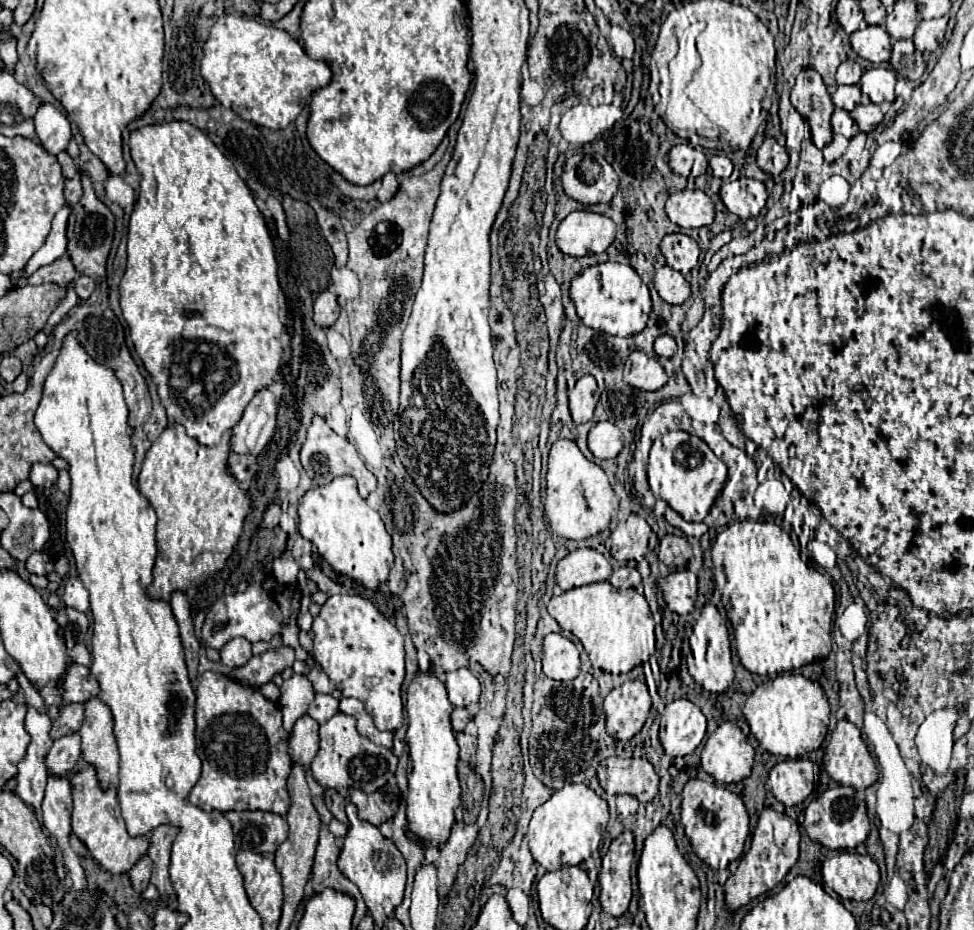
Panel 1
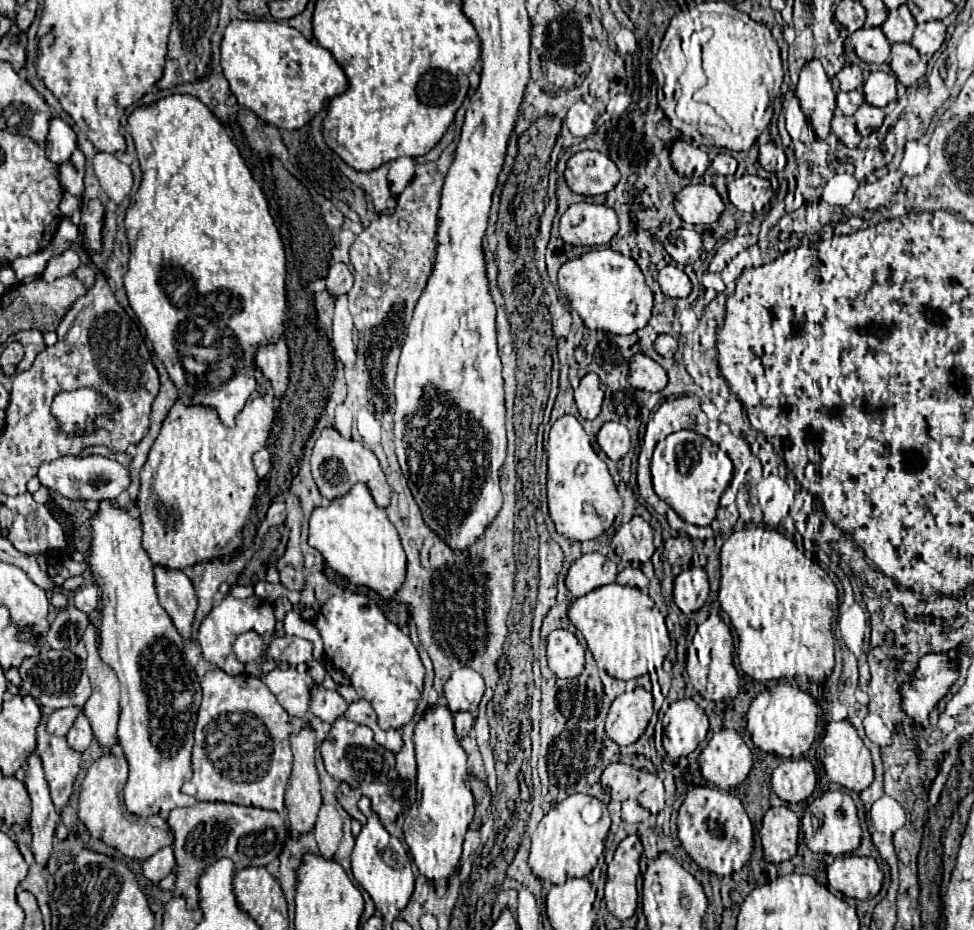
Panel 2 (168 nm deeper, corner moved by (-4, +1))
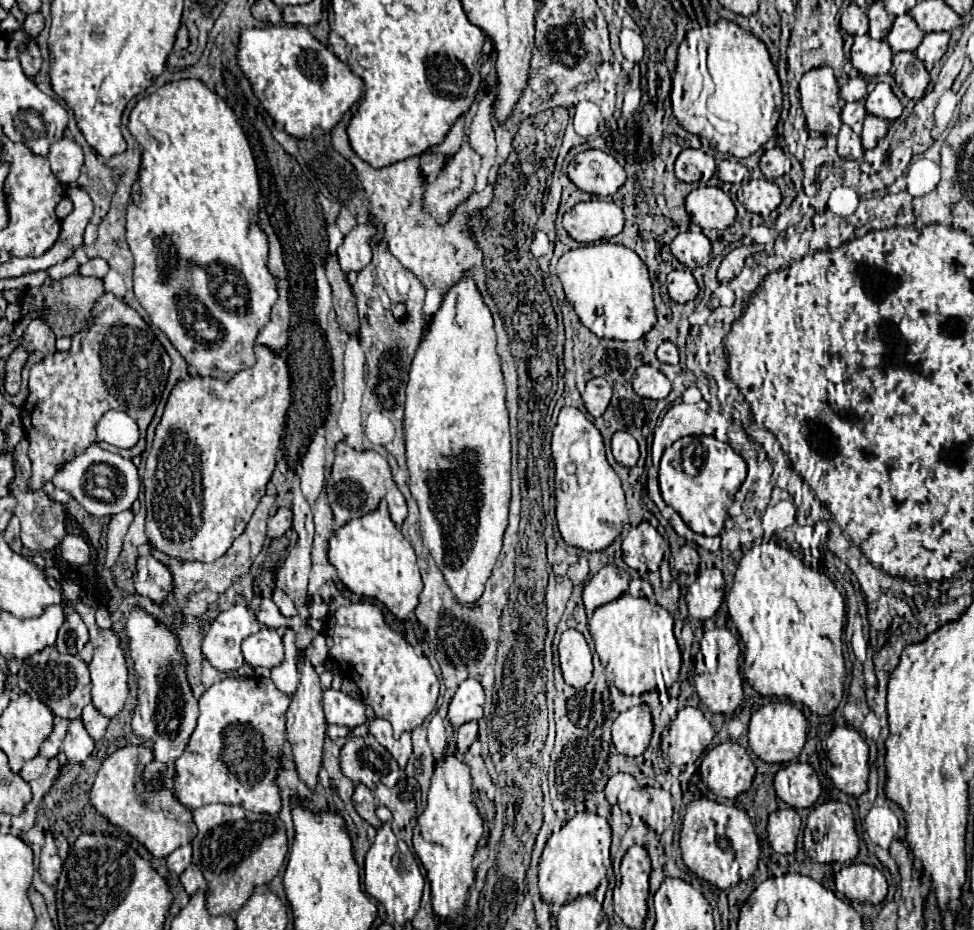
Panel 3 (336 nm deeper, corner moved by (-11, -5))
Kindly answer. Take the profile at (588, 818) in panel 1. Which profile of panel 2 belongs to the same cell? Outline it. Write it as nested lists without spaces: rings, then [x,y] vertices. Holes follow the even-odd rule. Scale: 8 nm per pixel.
[[[573,794],[563,802],[555,804],[549,814],[543,816],[535,834],[531,836],[529,866],[539,880],[551,884],[563,884],[569,878],[589,876],[603,854],[603,842],[609,834],[611,818],[609,810],[597,798],[587,794]]]

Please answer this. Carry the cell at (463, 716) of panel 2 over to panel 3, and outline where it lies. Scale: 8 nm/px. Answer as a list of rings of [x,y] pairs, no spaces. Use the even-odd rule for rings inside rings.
[[[466,722],[458,728],[458,740],[456,740],[456,746],[458,746],[458,752],[462,750],[468,750],[468,746],[478,738],[478,724],[476,722]]]

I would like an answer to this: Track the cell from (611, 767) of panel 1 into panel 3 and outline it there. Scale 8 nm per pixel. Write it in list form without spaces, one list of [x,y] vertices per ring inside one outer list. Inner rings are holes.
[[[620,772],[620,774],[614,774],[608,780],[608,784],[606,784],[606,800],[610,804],[618,804],[620,810],[624,810],[628,814],[638,814],[658,834],[662,834],[672,824],[672,796],[670,796],[670,792],[666,792],[662,788],[640,786],[630,774]]]

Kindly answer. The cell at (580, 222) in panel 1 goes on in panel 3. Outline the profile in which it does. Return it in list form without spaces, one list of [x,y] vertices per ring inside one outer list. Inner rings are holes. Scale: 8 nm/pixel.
[[[588,200],[568,210],[562,224],[570,238],[580,244],[592,244],[618,236],[624,228],[624,212],[612,202]]]

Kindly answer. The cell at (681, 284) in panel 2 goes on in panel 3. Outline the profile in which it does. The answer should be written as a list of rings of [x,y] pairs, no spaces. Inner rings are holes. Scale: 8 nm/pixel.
[[[680,268],[668,274],[668,294],[674,302],[690,302],[698,296],[698,284],[688,268]]]

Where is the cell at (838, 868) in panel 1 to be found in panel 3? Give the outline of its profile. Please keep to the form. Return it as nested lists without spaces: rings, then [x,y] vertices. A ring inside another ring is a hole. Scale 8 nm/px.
[[[848,864],[836,874],[836,890],[860,904],[880,904],[886,898],[888,884],[880,870],[868,864]]]

